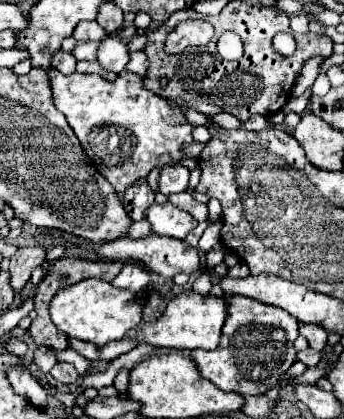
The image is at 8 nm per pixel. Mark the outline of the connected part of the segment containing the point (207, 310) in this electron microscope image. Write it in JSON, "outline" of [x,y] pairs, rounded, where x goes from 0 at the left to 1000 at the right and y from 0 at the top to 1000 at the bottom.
{"outline":[[[532,695],[491,718],[485,737],[451,771],[416,776],[416,785],[387,809],[352,809],[352,814],[317,819],[294,838],[282,838],[270,819],[241,819],[224,809],[201,809],[201,828],[247,847],[259,862],[282,862],[282,857],[328,862],[346,847],[375,842],[404,819],[427,819],[445,828],[491,828],[491,833],[625,833],[637,823],[648,771],[654,771],[654,714],[648,709],[608,709],[608,704],[578,704],[567,695]]]}

